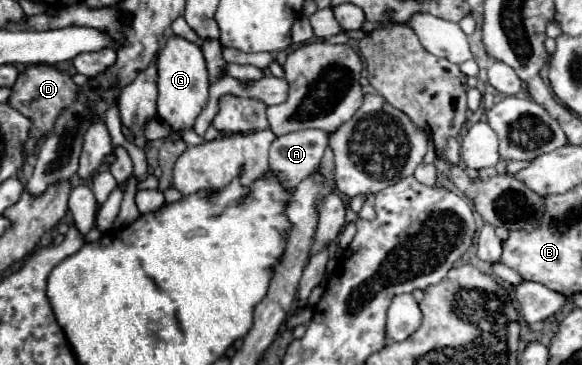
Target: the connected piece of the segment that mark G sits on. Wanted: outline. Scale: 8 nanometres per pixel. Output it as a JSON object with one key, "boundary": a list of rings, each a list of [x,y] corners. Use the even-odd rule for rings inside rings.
{"boundary":[[[171,34],[157,54],[157,68],[159,68],[159,100],[157,100],[157,114],[165,120],[173,130],[191,128],[199,112],[205,108],[209,100],[209,84],[207,84],[207,66],[201,54],[201,48],[181,36]]]}

